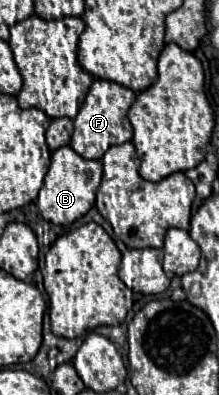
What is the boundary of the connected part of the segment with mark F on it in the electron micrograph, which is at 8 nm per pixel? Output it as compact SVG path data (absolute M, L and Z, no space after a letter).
M95 79L75 121L75 131L71 135L71 147L85 159L101 159L103 153L111 145L119 145L125 141L131 141L133 129L127 119L127 111L135 101L135 93L119 83L105 81L105 79Z

